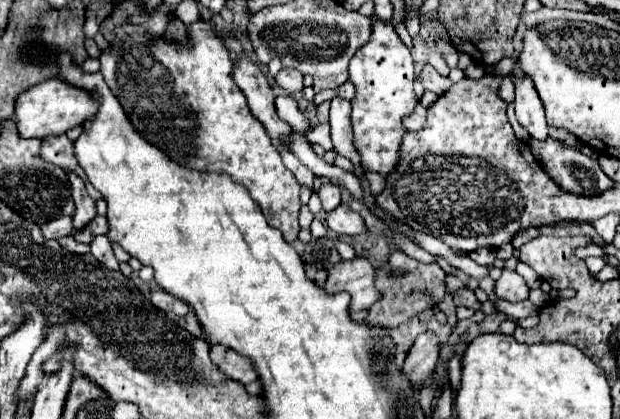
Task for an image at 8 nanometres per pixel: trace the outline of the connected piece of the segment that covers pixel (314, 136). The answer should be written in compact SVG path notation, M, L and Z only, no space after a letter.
M316 125L315 127L310 127L310 129L306 131L305 137L310 143L322 145L326 151L332 149L332 139L330 139L330 129L328 129L328 125Z

